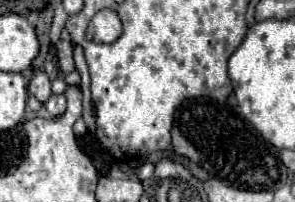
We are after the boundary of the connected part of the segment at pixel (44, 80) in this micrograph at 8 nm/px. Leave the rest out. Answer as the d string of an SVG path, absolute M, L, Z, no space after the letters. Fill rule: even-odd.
M43 70L35 72L33 78L29 80L29 92L33 96L37 96L37 100L41 100L41 102L45 102L51 96L51 80Z

